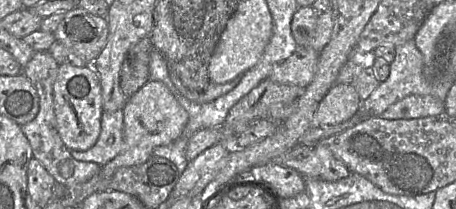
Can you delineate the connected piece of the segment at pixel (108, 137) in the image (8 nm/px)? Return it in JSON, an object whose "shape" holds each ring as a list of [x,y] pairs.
{"shape":[[[103,110],[101,132],[97,142],[86,151],[69,150],[79,161],[93,162],[101,166],[112,161],[122,149],[123,112]]]}

